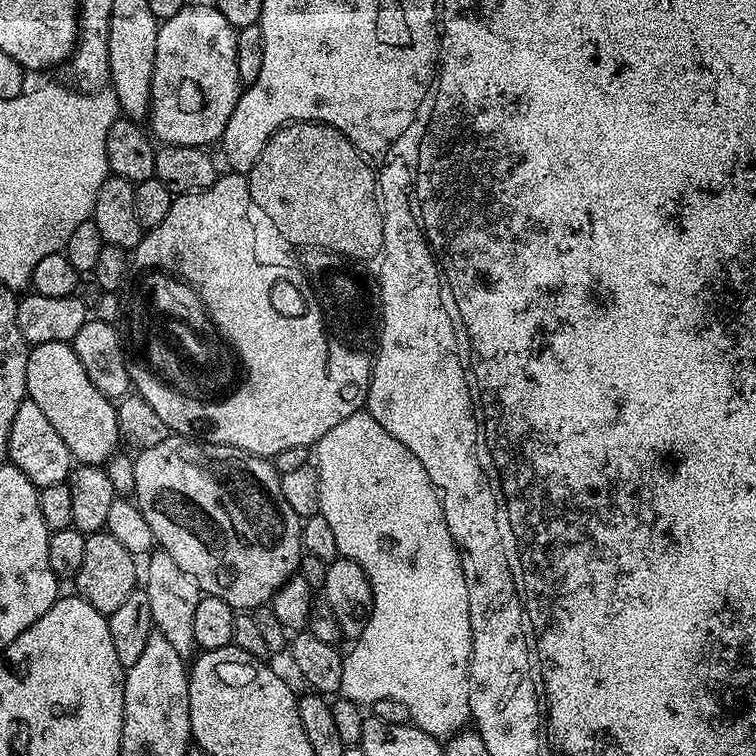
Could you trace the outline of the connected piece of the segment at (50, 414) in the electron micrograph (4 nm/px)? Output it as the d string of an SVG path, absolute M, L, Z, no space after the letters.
M46 342L35 345L29 351L26 362L26 386L27 399L38 402L50 426L58 430L58 438L66 442L73 461L100 466L112 459L117 451L116 443L119 445L122 440L116 404L103 396L94 382L90 382L71 343Z

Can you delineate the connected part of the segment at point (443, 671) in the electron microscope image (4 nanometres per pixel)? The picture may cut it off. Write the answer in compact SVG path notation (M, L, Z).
M367 410L350 414L350 418L342 418L334 430L326 430L326 434L314 446L314 467L318 474L318 498L320 510L318 515L330 522L330 531L338 542L340 556L345 560L358 562L368 576L372 587L372 616L366 622L366 630L351 645L352 649L344 656L342 666L342 686L339 695L346 700L353 700L361 706L371 706L378 698L394 698L394 702L402 702L406 710L410 710L410 721L415 727L421 728L426 734L435 736L437 740L447 741L449 736L461 732L469 727L472 719L470 710L470 682L468 681L468 667L472 661L472 631L470 630L470 602L466 590L466 578L462 574L460 551L456 549L454 538L446 526L444 507L440 501L434 482L430 482L430 474L422 467L422 462L394 438L394 434L386 434L382 426Z

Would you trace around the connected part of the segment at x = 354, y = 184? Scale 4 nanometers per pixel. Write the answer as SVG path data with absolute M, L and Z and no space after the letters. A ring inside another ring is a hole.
M301 120L279 128L268 139L262 154L246 173L254 203L268 208L280 231L300 244L328 244L340 252L352 252L357 262L375 261L384 250L384 210L380 206L376 173L369 161L338 129L314 120Z

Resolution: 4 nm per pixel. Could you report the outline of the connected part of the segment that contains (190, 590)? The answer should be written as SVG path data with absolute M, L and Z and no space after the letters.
M163 550L153 551L147 557L146 563L148 563L148 573L145 576L143 573L142 591L149 598L155 631L161 632L166 642L170 642L170 646L174 646L174 650L178 650L180 656L191 657L196 648L194 610L198 610L201 590L194 582L194 578L190 578L190 574L186 574L186 570L182 570L182 566L178 566L178 562L174 562L174 558L170 558L170 554L166 554Z

